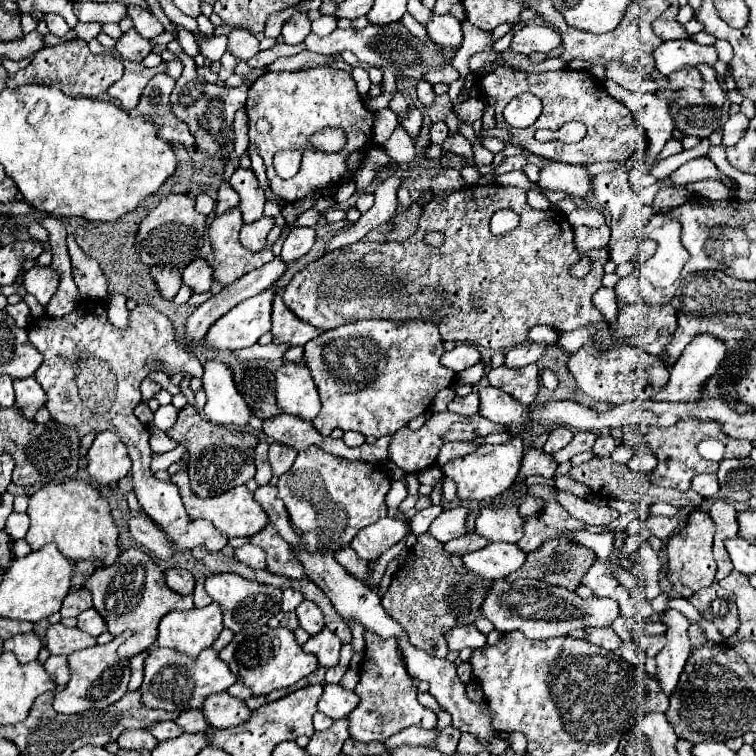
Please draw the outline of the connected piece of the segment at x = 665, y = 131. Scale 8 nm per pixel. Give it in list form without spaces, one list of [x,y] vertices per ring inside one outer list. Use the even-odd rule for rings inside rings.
[[[614,80],[604,82],[610,96],[626,104],[626,108],[644,124],[648,134],[648,148],[644,162],[654,162],[664,144],[672,138],[674,118],[670,114],[670,102],[660,100],[656,94],[634,94],[620,88]]]

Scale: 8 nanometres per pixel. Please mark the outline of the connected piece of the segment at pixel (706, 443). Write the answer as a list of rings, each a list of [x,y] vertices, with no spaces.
[[[684,420],[676,426],[644,430],[644,440],[658,458],[658,466],[648,474],[656,486],[672,486],[678,490],[688,490],[692,478],[700,472],[716,472],[723,459],[742,459],[750,454],[754,444],[750,440],[728,438],[720,428],[720,422],[696,422]]]

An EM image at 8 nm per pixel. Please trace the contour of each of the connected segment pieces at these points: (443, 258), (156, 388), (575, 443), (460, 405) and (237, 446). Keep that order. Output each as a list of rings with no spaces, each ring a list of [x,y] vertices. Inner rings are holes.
[[[488,184],[488,186],[466,186],[452,194],[436,196],[426,204],[420,216],[418,232],[406,242],[356,242],[336,252],[330,252],[310,262],[302,272],[298,272],[284,290],[284,304],[304,322],[320,328],[332,330],[336,326],[344,326],[354,320],[406,320],[406,318],[422,318],[436,320],[440,326],[440,334],[444,340],[470,342],[476,346],[504,350],[526,342],[526,334],[532,326],[544,324],[554,328],[556,332],[570,332],[580,326],[598,324],[598,332],[594,338],[600,338],[602,346],[624,344],[612,338],[610,324],[602,322],[600,312],[592,304],[594,292],[602,286],[604,264],[608,262],[608,250],[594,250],[592,272],[586,278],[572,278],[568,274],[570,266],[580,260],[580,254],[574,244],[574,230],[564,212],[548,208],[534,210],[526,202],[526,190]],[[510,208],[520,214],[520,224],[508,234],[494,236],[490,232],[490,218],[496,210]],[[426,232],[444,232],[444,246],[432,248],[426,244]],[[480,296],[482,308],[474,310],[470,306],[470,298]]]
[[[146,378],[146,380],[142,382],[142,388],[140,388],[140,390],[142,390],[142,400],[144,400],[144,402],[148,402],[148,400],[150,400],[156,392],[160,392],[162,388],[160,388],[160,384],[158,384],[158,382],[152,382],[150,378]]]
[[[586,430],[586,432],[576,432],[576,436],[572,438],[572,442],[554,454],[554,460],[556,460],[558,464],[562,464],[562,462],[570,460],[572,456],[576,456],[576,454],[580,454],[580,452],[592,450],[596,438],[598,438],[598,436],[596,436],[594,432],[588,432],[588,430]]]
[[[472,392],[472,394],[464,396],[464,398],[458,398],[458,396],[456,396],[456,398],[448,404],[448,410],[450,410],[450,412],[456,412],[456,414],[462,414],[462,416],[474,416],[474,414],[478,414],[478,410],[480,410],[478,394]]]
[[[186,404],[178,412],[176,424],[166,434],[168,434],[168,438],[172,438],[174,442],[182,444],[188,450],[190,484],[192,484],[192,492],[198,498],[210,498],[210,496],[224,494],[234,486],[246,484],[256,474],[256,466],[254,466],[254,448],[258,444],[256,434],[252,434],[244,428],[216,426],[216,424],[204,420],[192,404]]]

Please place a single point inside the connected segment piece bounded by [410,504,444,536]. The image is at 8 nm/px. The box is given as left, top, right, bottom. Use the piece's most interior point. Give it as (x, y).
(421, 522)

